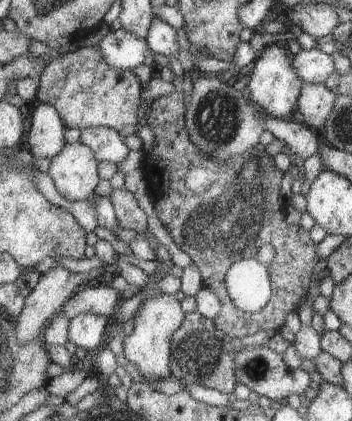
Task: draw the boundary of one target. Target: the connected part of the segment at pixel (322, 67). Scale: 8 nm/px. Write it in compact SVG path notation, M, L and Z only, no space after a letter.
M301 49L293 55L293 66L305 83L325 84L335 74L335 60L319 49Z

